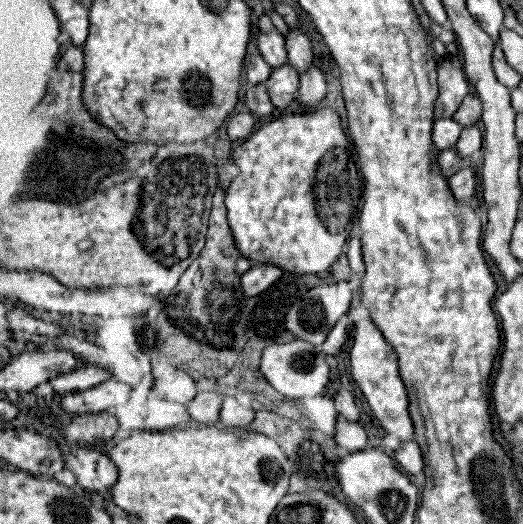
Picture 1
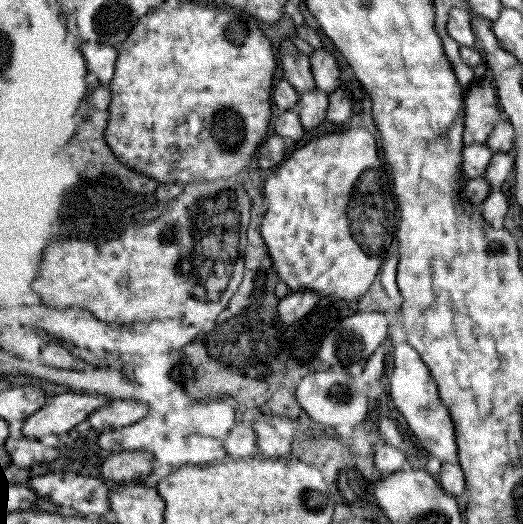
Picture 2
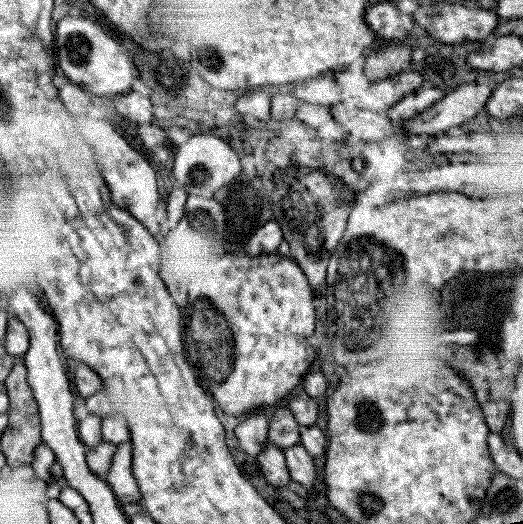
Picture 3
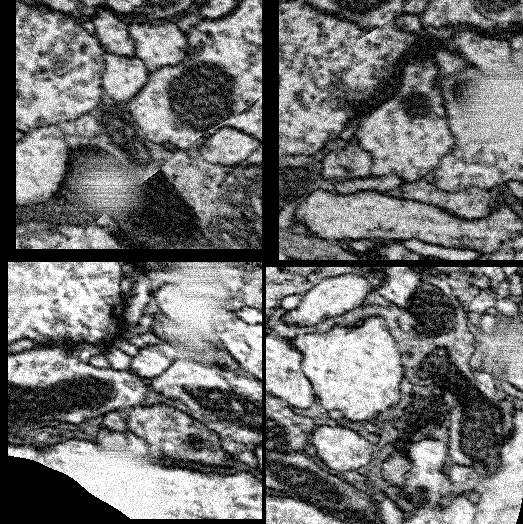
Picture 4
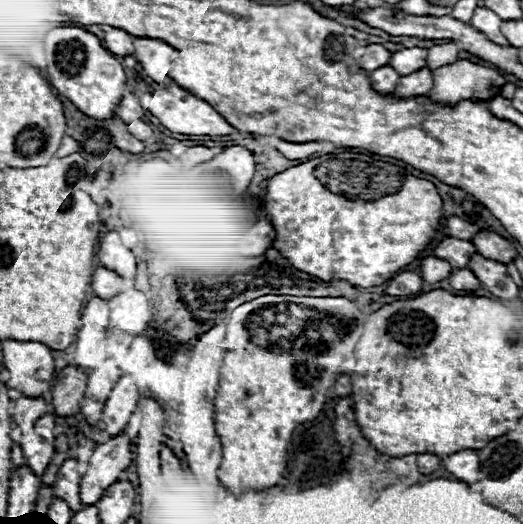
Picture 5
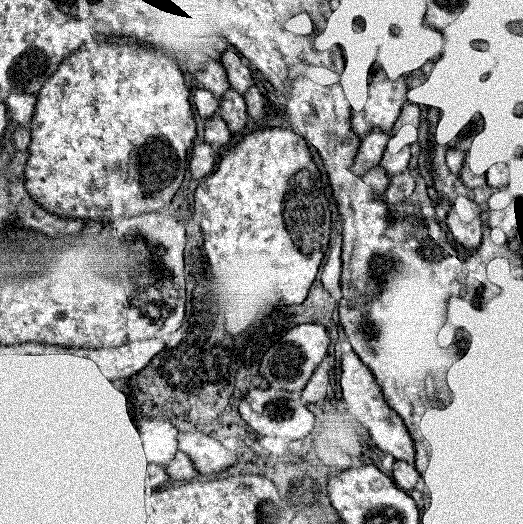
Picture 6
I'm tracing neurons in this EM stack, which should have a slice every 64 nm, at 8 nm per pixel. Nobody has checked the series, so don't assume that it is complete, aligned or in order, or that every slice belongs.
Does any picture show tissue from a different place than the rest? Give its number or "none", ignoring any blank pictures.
4

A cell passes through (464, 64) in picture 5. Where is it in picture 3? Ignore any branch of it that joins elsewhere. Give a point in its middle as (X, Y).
(120, 478)

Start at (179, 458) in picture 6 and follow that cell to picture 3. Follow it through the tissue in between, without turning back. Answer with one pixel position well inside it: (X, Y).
(282, 106)

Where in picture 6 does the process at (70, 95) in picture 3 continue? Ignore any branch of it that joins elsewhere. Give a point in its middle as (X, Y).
(405, 476)

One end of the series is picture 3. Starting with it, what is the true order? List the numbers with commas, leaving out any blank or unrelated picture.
3, 1, 2, 5, 6

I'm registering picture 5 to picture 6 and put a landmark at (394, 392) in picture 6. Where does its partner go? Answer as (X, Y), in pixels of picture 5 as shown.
(188, 81)

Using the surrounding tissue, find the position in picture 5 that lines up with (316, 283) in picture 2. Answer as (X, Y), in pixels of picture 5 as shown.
(276, 222)

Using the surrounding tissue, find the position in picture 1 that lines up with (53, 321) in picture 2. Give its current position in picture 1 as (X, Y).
(15, 282)

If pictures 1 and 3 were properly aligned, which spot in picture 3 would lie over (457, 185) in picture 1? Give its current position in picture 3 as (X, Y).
(93, 378)

